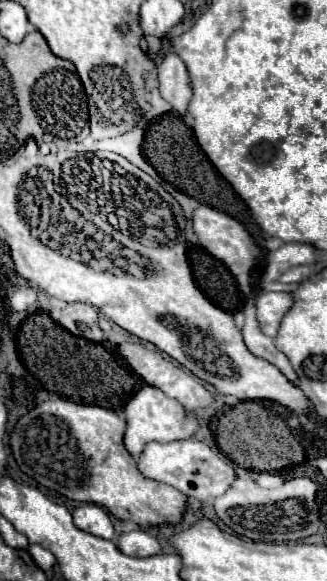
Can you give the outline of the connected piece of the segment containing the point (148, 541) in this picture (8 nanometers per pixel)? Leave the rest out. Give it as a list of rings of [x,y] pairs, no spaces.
[[[134,530],[120,534],[116,540],[116,546],[122,554],[128,556],[154,556],[160,554],[160,544],[154,536],[150,536],[144,530]]]

